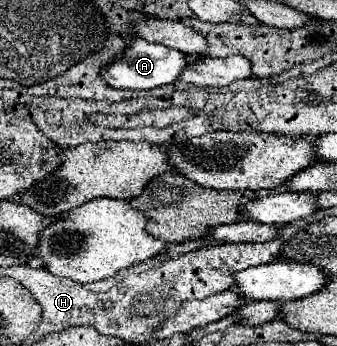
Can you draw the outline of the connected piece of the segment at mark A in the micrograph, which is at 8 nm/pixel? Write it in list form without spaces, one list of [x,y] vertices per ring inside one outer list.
[[[132,37],[132,41],[126,45],[124,53],[116,61],[102,67],[100,75],[114,89],[138,89],[138,91],[142,91],[142,89],[156,89],[156,87],[174,83],[176,77],[180,75],[180,71],[184,71],[186,63],[188,63],[188,59],[184,57],[184,53],[180,53],[176,49],[158,45],[158,43],[148,43],[140,37]]]

